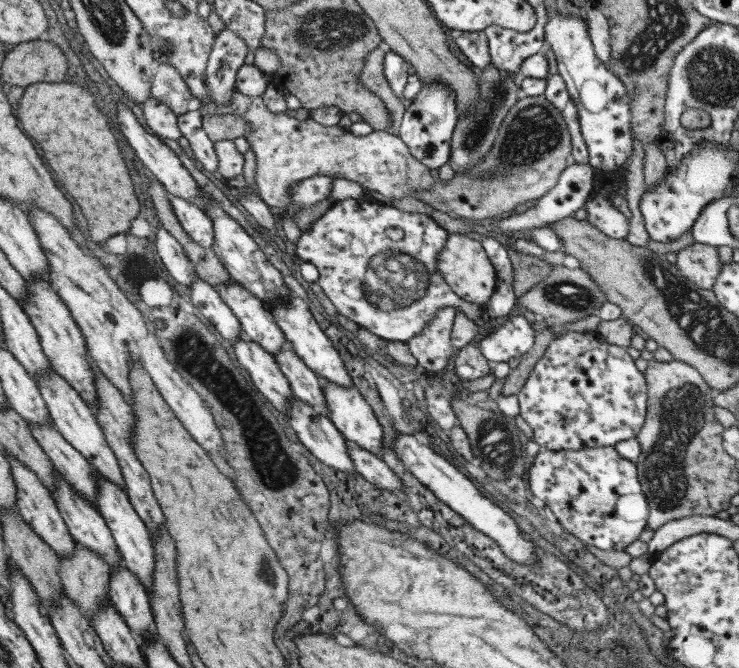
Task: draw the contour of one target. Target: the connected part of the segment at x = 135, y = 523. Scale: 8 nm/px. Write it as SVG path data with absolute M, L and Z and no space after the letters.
M98 472L95 474L95 479L97 480L98 490L98 502L96 502L98 512L104 518L105 524L111 531L124 566L141 580L143 587L150 594L154 575L154 564L156 564L151 541L152 535L134 511L132 504L127 498L127 494L122 492L122 487L118 487L117 484L105 479L105 476L102 476Z

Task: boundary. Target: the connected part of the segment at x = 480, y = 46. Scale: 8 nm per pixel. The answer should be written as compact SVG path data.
M450 29L450 38L454 40L458 50L466 56L473 66L482 69L490 65L489 45L483 31L468 32Z

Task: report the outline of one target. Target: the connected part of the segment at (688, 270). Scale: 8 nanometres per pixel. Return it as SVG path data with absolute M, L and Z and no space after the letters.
M695 242L677 252L677 267L690 282L703 290L711 290L720 274L723 262L717 247Z

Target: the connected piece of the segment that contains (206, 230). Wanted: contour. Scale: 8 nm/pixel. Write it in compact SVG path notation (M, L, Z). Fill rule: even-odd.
M174 195L170 203L182 228L192 240L204 248L212 249L214 229L211 218L201 208L182 197Z

